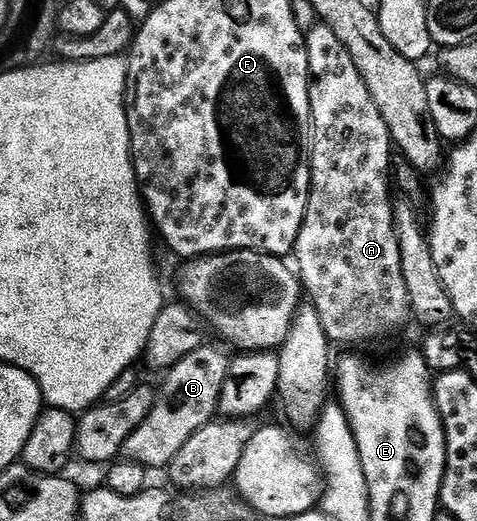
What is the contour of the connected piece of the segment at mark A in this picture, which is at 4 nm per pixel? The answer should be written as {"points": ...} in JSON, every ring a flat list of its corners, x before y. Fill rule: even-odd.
{"points":[[318,23,305,33,305,50,309,64,309,119,311,122,311,180,309,182,309,202,305,218,299,231,295,258,296,272,307,294,308,300,319,311,319,323,323,323,323,331,334,346,337,345,369,345,372,341,381,341,392,333,397,333,408,321,411,321,407,282,403,279,403,263,399,255,399,239,397,227,393,219,394,202,389,202,389,181,391,185,391,165,389,160,395,157,393,138,389,135,387,123,383,123,383,115,379,115,379,107,375,107,375,99,367,91,367,83,363,83,363,75,359,75,359,67,355,67,355,59,351,59,351,51,339,43,335,31,324,23]]}

